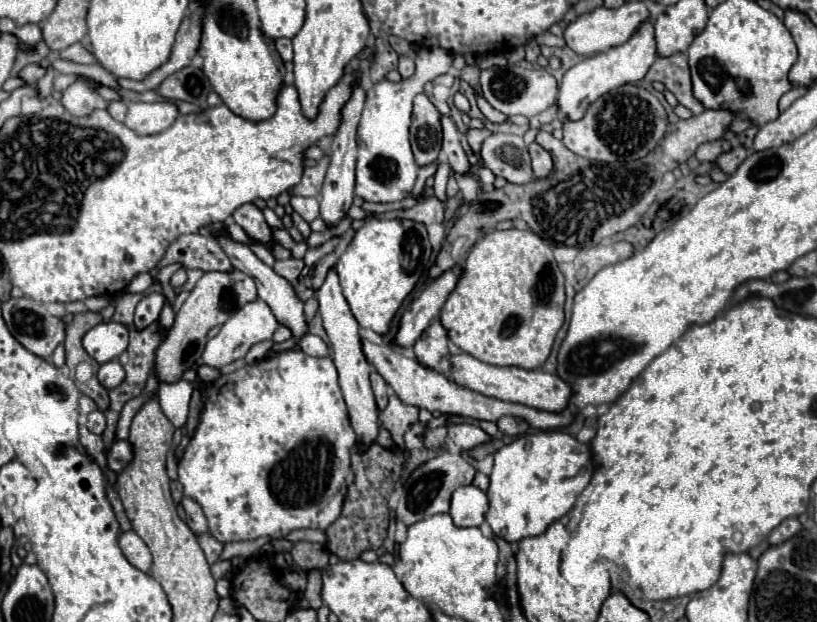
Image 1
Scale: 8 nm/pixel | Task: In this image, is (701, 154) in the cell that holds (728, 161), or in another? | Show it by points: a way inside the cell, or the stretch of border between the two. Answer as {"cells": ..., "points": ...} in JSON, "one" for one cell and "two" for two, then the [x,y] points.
{"cells":"two","points":[[715,165],[717,158],[719,158],[719,156],[723,154],[723,152],[728,152],[732,148],[733,143]]}

